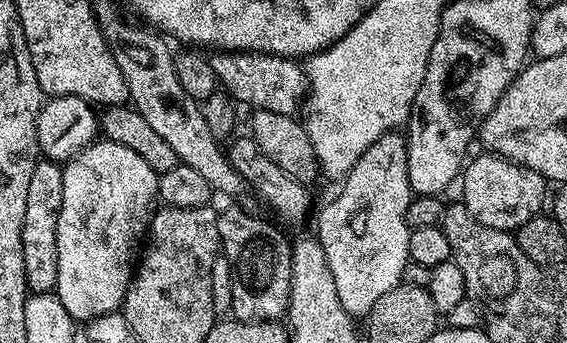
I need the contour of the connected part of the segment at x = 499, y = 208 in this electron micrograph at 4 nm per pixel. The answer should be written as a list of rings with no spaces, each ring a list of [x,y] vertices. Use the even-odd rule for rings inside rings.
[[[492,154],[474,155],[464,165],[461,184],[460,203],[483,226],[491,226],[495,230],[516,233],[531,218],[535,218],[542,211],[541,203],[545,200],[545,177],[522,164],[505,160],[502,156]]]

